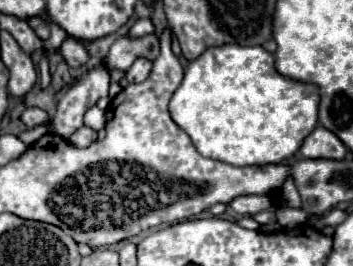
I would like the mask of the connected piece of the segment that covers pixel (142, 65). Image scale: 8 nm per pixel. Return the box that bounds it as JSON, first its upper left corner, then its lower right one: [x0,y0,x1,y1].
[126,58,152,84]

